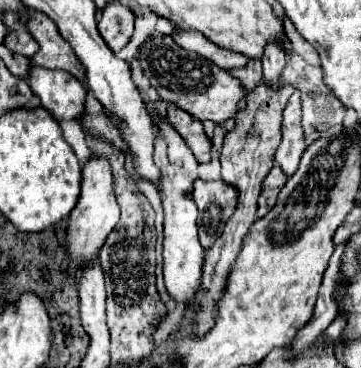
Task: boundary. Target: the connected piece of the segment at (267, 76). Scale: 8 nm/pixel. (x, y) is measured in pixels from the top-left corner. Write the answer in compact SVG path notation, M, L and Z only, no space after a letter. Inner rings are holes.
M273 40L267 42L261 62L263 62L263 80L271 82L271 86L277 84L283 70L283 48Z

